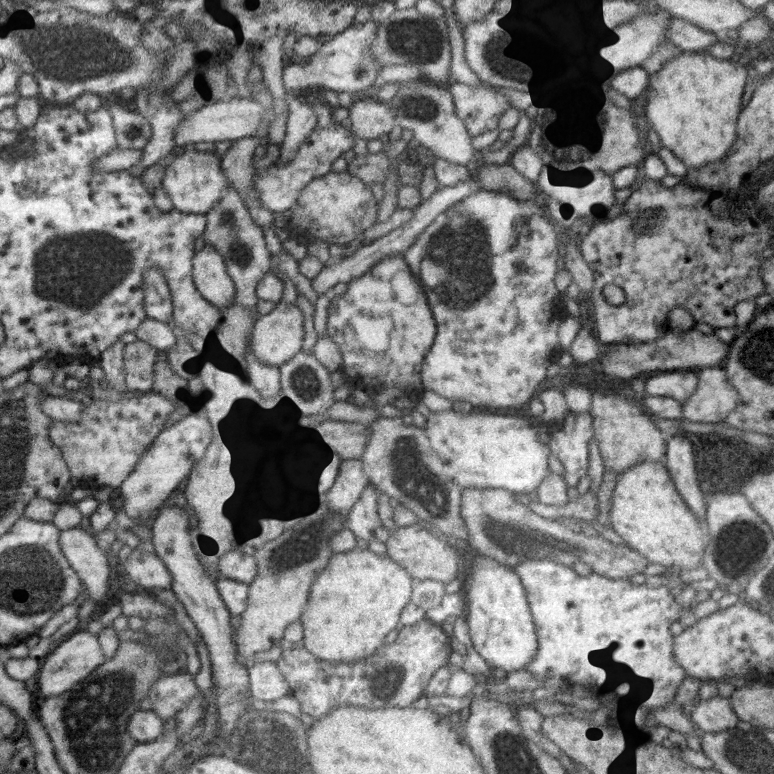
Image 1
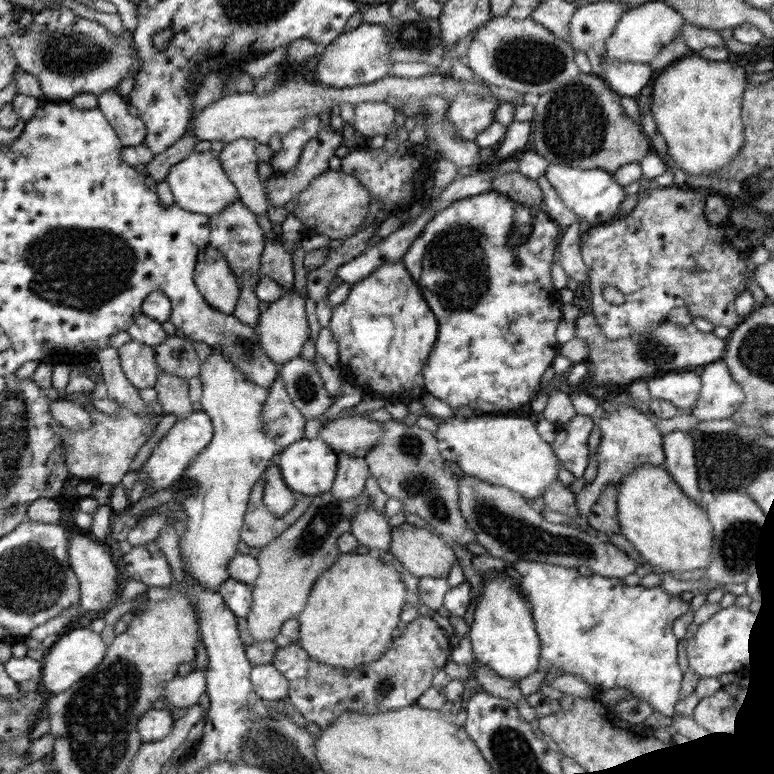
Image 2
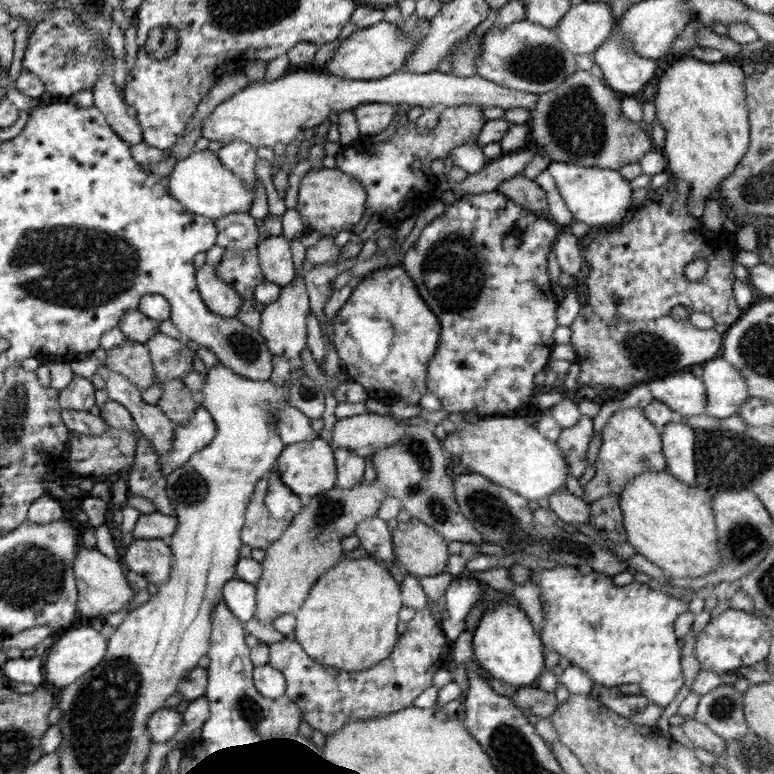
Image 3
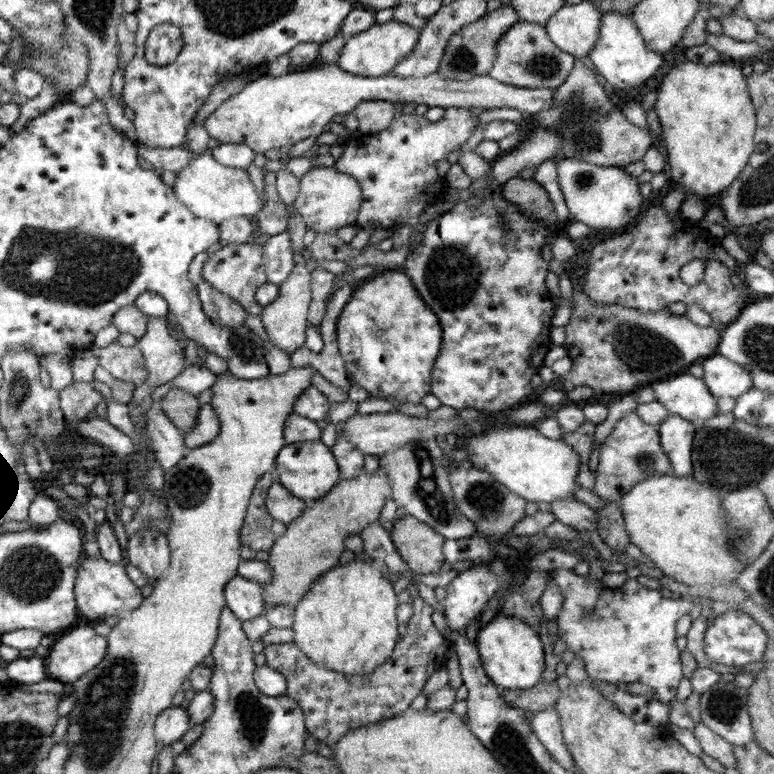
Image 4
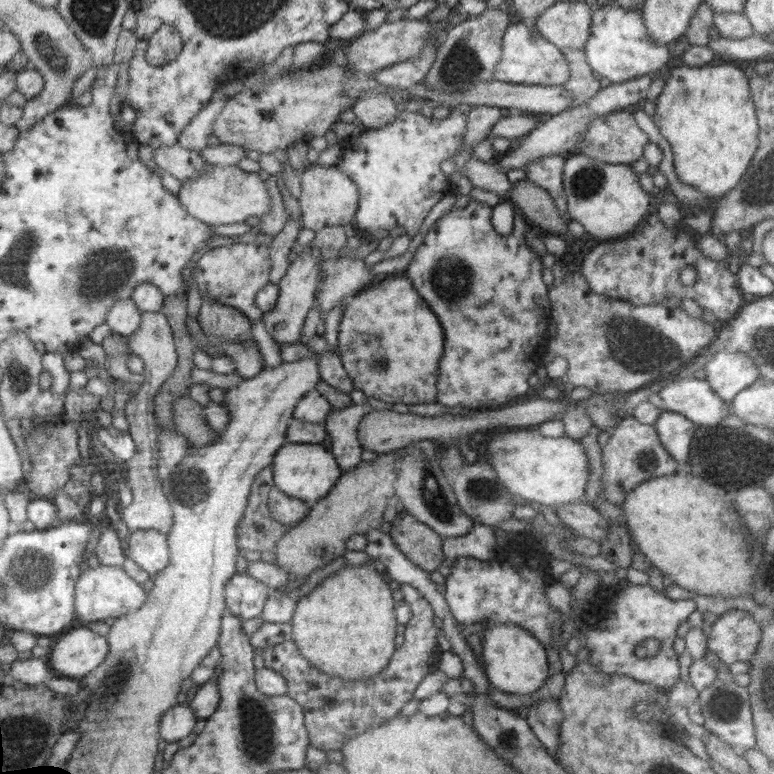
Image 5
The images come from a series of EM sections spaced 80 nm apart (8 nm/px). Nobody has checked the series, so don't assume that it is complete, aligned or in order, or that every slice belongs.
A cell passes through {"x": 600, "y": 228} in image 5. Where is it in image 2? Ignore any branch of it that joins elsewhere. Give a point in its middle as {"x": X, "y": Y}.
{"x": 594, "y": 195}

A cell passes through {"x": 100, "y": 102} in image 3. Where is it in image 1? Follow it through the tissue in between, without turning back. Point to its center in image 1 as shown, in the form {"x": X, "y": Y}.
{"x": 133, "y": 132}

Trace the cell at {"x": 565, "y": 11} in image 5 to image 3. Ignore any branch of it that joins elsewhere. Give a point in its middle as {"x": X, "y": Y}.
{"x": 587, "y": 25}

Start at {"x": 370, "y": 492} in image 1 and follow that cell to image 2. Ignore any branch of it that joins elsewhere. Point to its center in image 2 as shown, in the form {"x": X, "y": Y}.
{"x": 370, "y": 528}

